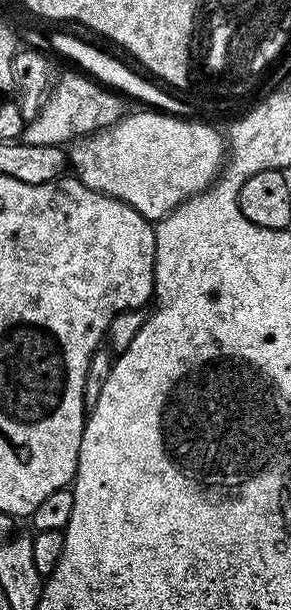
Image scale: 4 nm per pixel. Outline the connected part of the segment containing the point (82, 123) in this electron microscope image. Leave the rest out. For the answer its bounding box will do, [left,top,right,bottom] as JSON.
[20,73,123,146]

